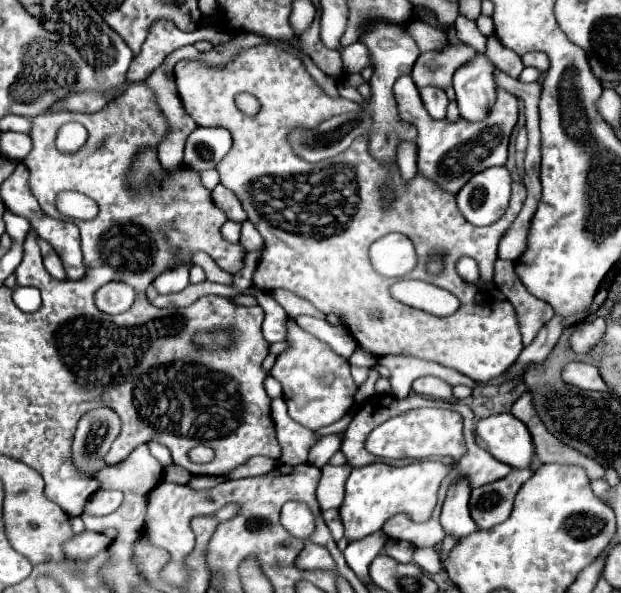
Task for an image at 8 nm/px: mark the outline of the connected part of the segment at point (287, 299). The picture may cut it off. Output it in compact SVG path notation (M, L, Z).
M276 289L276 291L270 293L270 297L272 297L274 301L278 301L278 303L286 309L286 313L288 313L292 319L298 317L298 315L312 315L312 317L320 317L320 319L326 317L326 315L324 315L322 311L318 311L312 303L308 303L306 299L294 295L292 291Z

